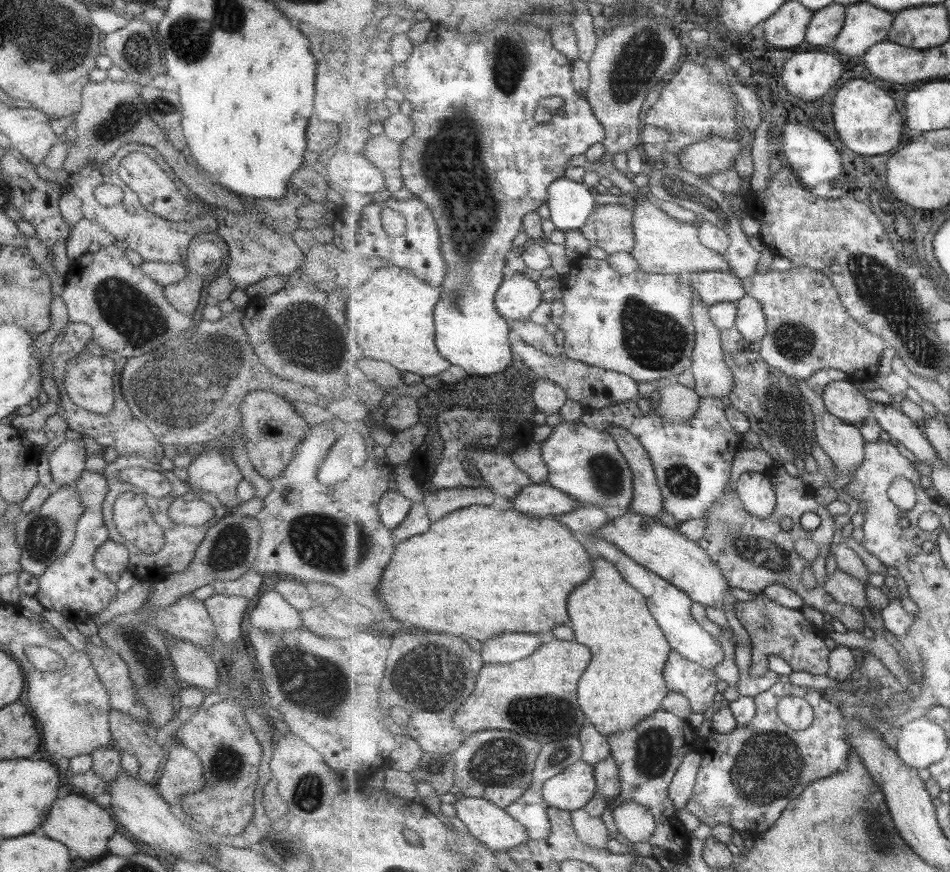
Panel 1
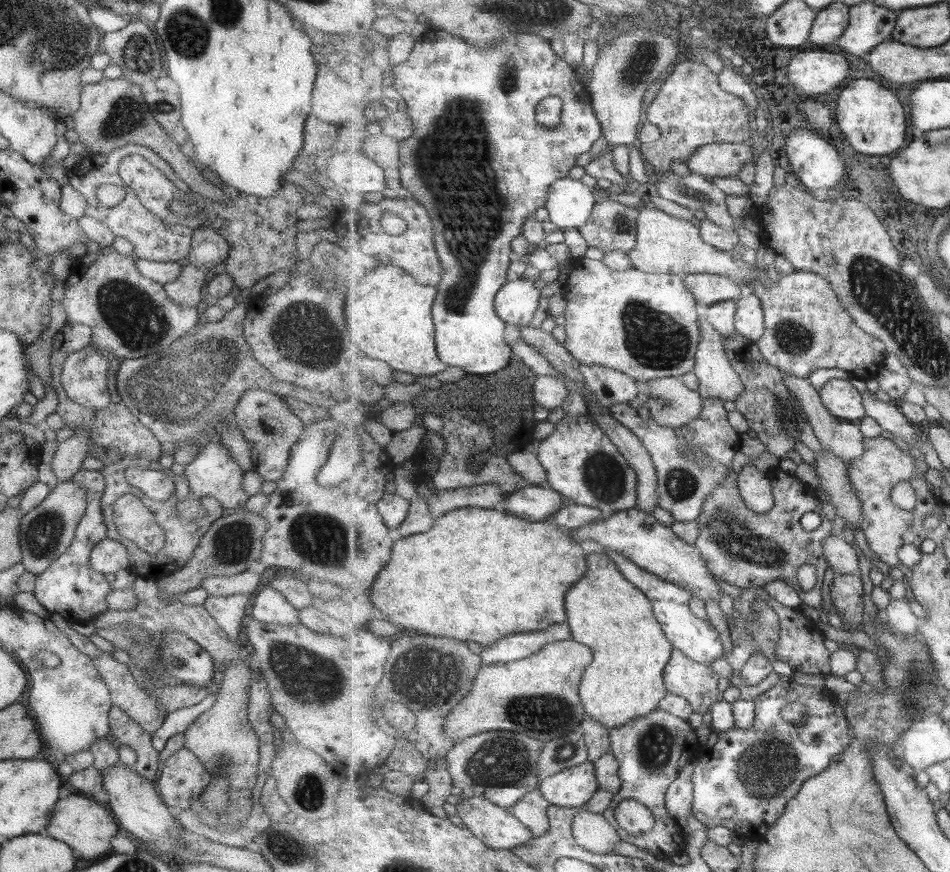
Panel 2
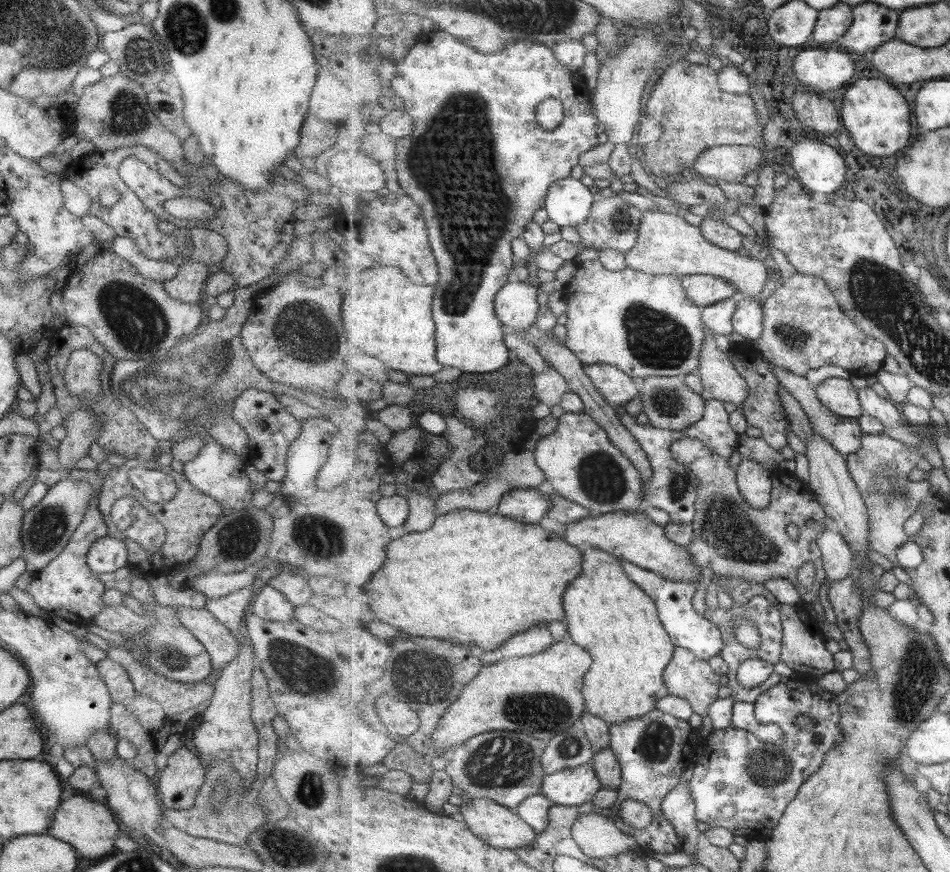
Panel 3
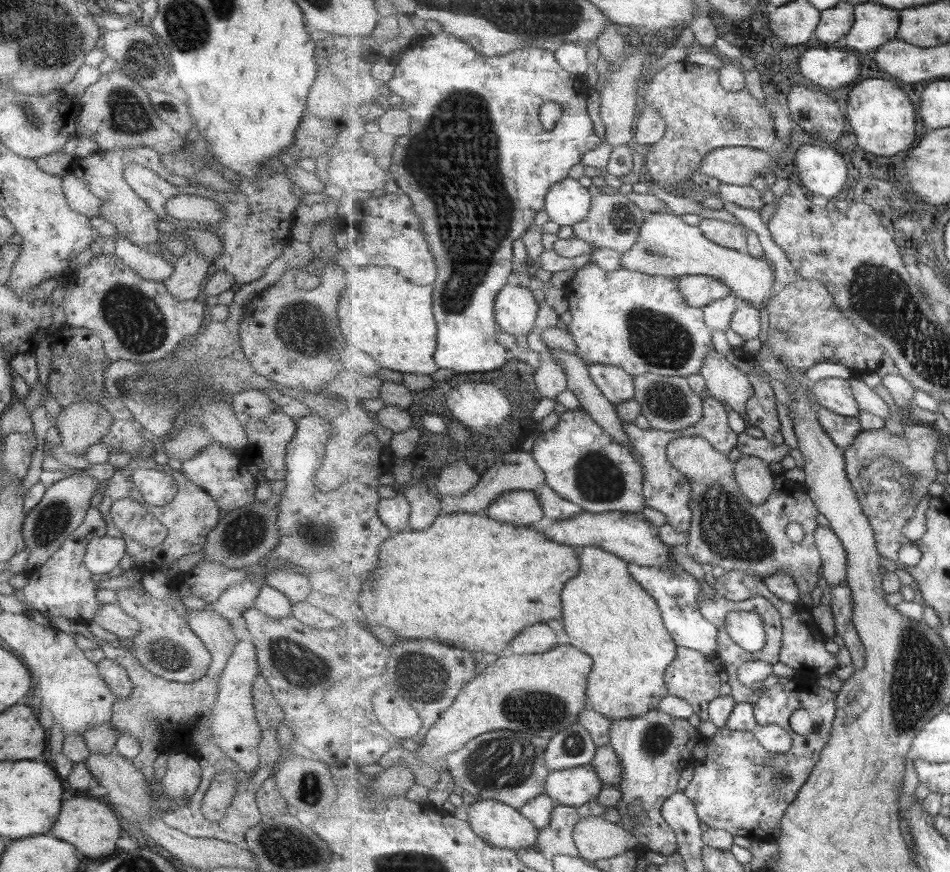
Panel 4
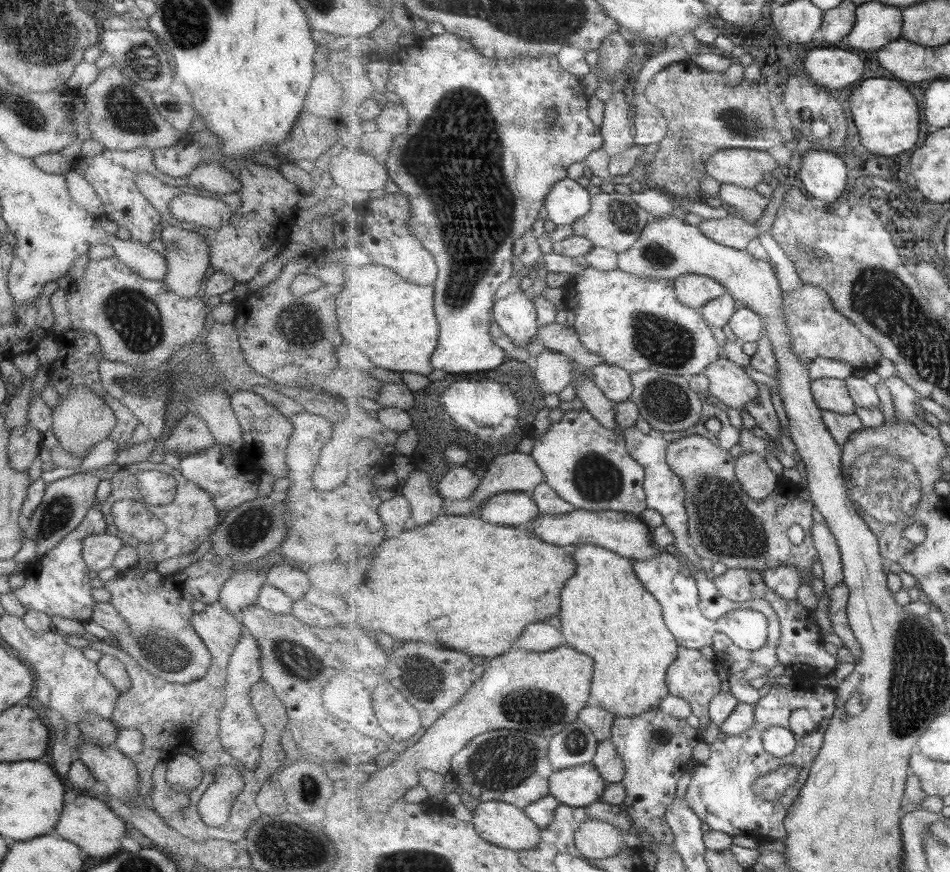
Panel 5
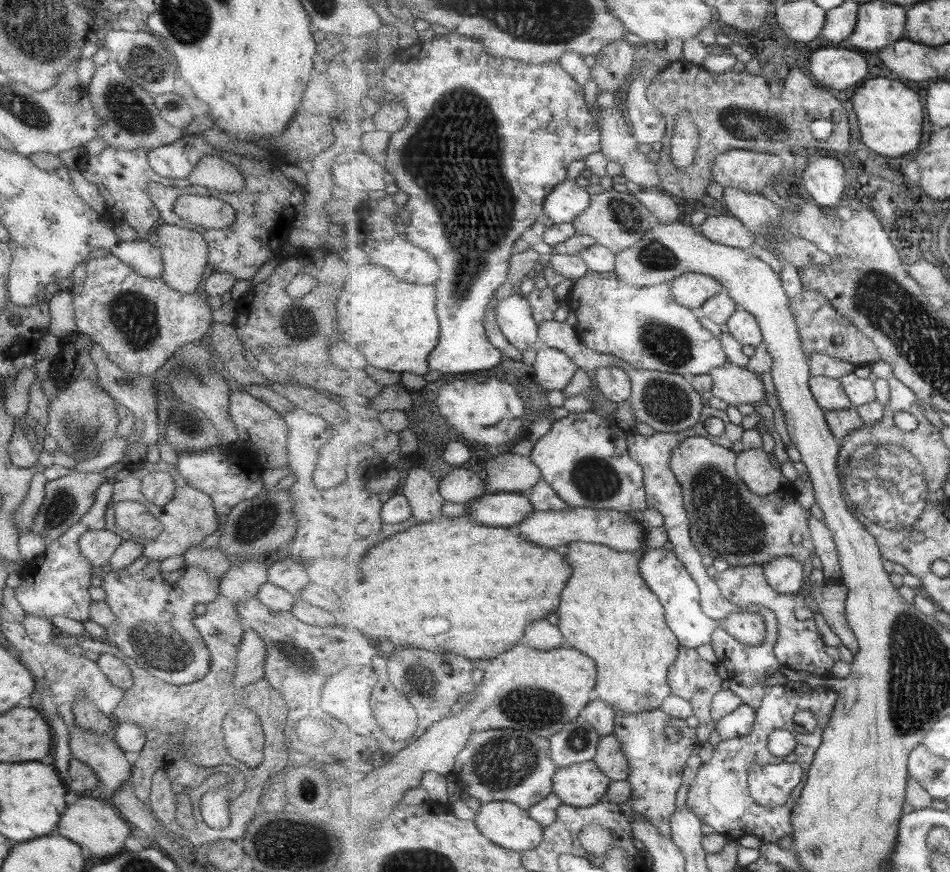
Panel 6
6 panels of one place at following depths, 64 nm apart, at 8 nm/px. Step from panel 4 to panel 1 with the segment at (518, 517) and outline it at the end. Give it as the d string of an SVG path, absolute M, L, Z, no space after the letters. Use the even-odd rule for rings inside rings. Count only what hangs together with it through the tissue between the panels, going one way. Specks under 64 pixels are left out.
M548 482L526 486L512 502L517 512L536 518L547 518L552 515L558 517L581 505L566 492L551 486Z

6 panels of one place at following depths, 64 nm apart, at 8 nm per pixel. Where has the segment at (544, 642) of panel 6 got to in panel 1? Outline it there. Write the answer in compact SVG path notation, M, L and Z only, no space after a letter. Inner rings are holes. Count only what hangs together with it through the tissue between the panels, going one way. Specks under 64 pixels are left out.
M509 632L489 638L482 644L481 654L486 665L511 664L535 654L541 646L543 638L539 634Z

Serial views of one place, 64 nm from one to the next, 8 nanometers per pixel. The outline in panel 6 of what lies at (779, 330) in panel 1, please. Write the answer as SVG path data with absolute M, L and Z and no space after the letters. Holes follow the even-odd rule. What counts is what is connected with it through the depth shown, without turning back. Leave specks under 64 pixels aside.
M805 289L803 294L795 298L790 297L790 308L800 324L800 335L808 356L813 351L823 353L858 366L862 373L882 359L874 340L865 336L864 332L861 332L846 316L843 316L820 292Z

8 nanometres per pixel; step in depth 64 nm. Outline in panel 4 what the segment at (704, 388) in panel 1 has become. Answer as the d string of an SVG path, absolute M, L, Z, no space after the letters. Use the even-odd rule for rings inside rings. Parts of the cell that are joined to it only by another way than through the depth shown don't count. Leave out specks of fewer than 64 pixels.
M714 350L708 354L700 373L707 381L703 398L712 397L741 414L747 412L747 402L755 395L755 387L747 373L733 366L723 354Z

